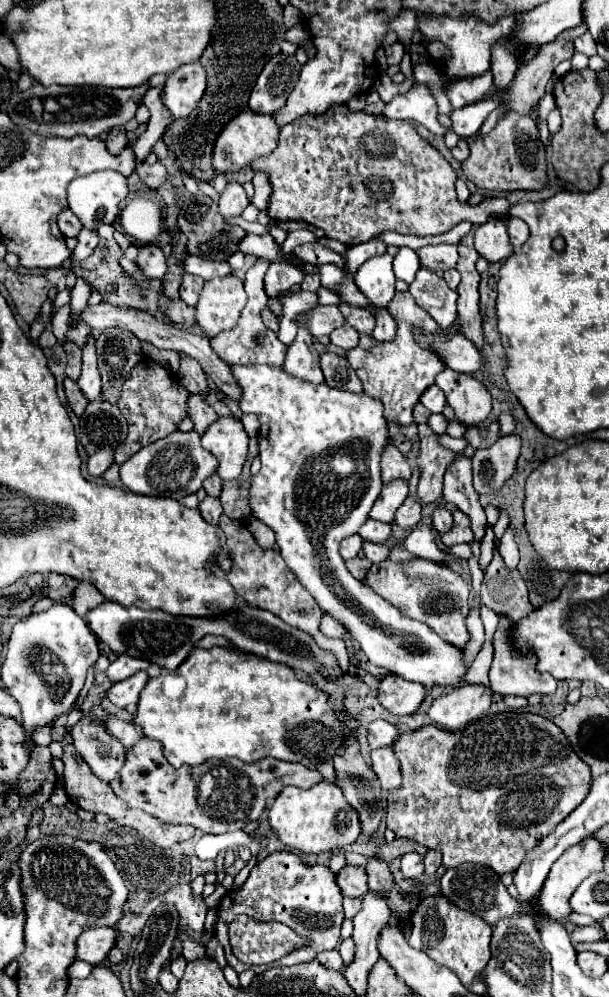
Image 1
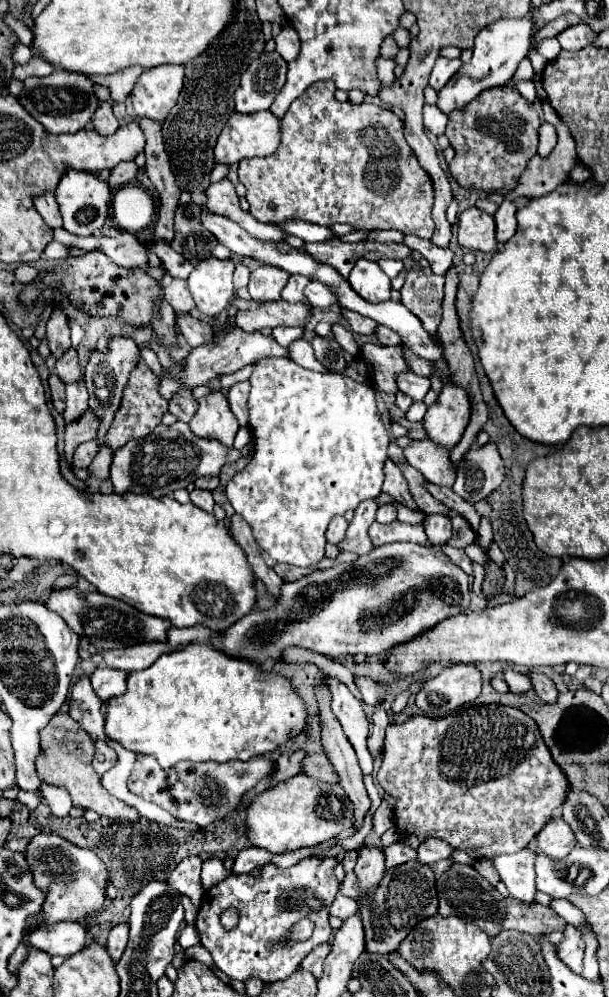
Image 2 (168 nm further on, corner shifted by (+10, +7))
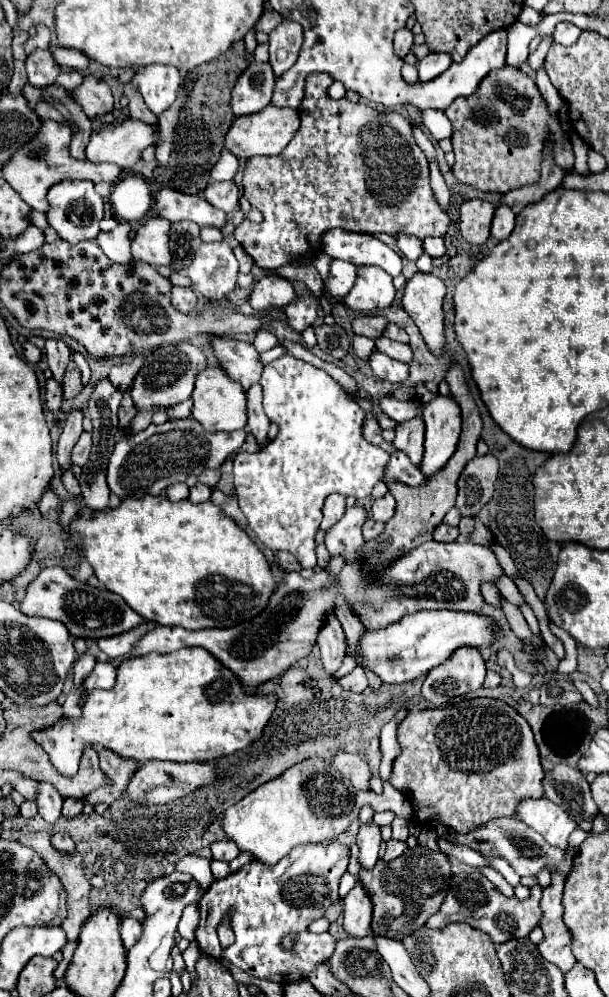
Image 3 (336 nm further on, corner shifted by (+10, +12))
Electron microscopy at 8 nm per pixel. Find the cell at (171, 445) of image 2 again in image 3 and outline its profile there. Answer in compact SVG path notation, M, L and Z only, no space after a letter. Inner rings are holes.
M193 418L173 420L165 424L151 424L143 432L137 434L125 434L107 466L107 484L113 494L117 494L121 500L131 498L143 498L147 494L159 496L167 486L175 482L185 482L189 474L199 476L205 466L207 468L219 468L227 456L237 452L245 440L245 430L237 432L205 432L201 424ZM205 442L207 442L207 454L205 454Z

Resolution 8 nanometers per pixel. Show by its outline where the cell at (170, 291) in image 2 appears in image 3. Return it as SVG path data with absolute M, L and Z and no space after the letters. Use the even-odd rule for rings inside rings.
M173 286L173 298L171 298L173 306L183 312L183 314L189 314L193 312L193 308L197 306L197 296L191 288L181 288L181 286Z

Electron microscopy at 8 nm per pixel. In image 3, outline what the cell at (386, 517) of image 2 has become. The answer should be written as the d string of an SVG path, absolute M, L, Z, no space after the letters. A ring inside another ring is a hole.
M389 492L385 496L381 496L381 498L377 498L373 502L373 506L371 506L371 516L375 520L379 520L379 522L391 520L393 514L395 514L395 500L393 500L393 496Z

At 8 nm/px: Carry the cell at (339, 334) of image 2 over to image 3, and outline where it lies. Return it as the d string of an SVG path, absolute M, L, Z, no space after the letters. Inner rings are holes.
M355 336L353 338L353 352L359 358L369 360L369 356L373 354L373 348L375 348L375 342L371 338L365 338L365 336Z

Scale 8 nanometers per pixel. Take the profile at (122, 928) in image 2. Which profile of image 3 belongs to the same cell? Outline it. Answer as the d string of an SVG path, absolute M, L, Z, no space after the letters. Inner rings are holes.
M123 918L121 922L121 940L125 944L125 948L129 950L137 940L141 938L141 922L137 918Z

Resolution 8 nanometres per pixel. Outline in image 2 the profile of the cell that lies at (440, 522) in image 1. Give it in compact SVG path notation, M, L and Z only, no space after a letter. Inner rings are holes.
M429 513L423 527L425 527L425 533L433 545L447 543L451 537L451 521L445 515Z

